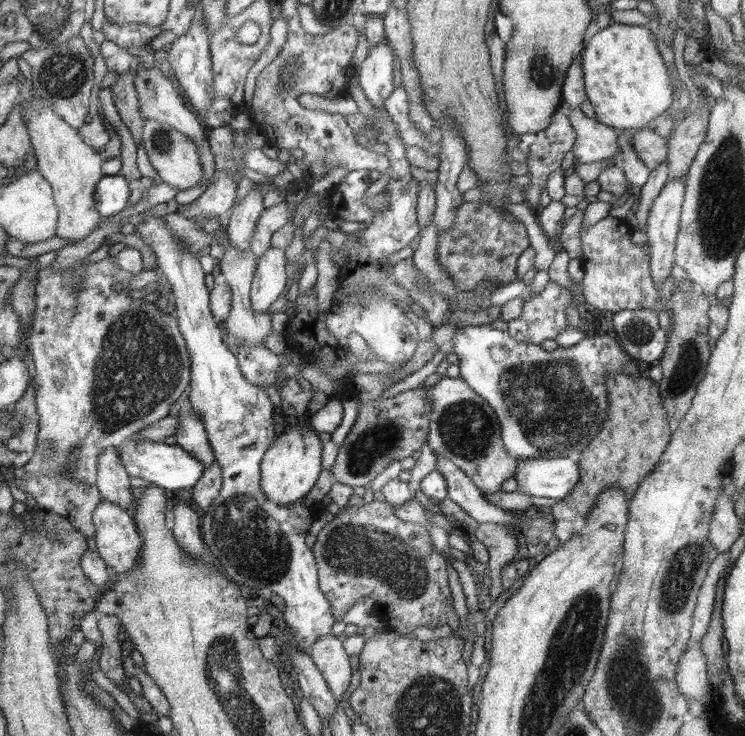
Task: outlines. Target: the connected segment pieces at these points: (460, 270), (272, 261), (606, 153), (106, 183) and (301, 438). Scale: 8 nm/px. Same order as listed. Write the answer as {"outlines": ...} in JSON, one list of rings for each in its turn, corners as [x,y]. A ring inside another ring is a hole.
{"outlines":[[[[481,200],[464,201],[456,209],[453,226],[439,233],[437,257],[454,282],[454,288],[472,292],[485,282],[501,287],[519,278],[517,260],[528,244],[527,228],[514,215]]],[[[269,246],[268,250],[257,258],[256,273],[251,283],[250,299],[256,313],[268,313],[272,303],[276,302],[288,284],[286,275],[285,250]]],[[[568,108],[570,122],[576,131],[572,147],[577,164],[600,162],[616,157],[619,161],[621,146],[617,143],[617,131],[596,118],[589,118],[580,108]]],[[[121,173],[118,175],[104,175],[97,182],[96,209],[102,217],[114,216],[128,206],[130,188],[128,180]]],[[[287,418],[287,427],[272,448],[265,453],[261,462],[261,486],[264,489],[266,498],[278,506],[293,505],[298,500],[302,500],[314,486],[316,478],[323,469],[320,462],[322,454],[322,441],[318,437],[318,432],[314,428],[304,423],[295,423],[297,418]]]]}

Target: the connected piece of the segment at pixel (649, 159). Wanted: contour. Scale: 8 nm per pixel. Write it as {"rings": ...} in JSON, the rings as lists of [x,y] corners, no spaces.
{"rings":[[[644,127],[632,135],[631,143],[636,156],[650,169],[656,169],[669,154],[669,143],[657,131]]]}

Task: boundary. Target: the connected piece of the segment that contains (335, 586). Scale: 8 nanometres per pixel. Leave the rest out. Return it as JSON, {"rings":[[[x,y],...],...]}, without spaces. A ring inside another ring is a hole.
{"rings":[[[358,492],[358,500],[354,500],[352,496],[349,504],[342,507],[335,518],[316,535],[313,549],[320,566],[320,590],[328,595],[332,604],[332,615],[336,620],[342,621],[354,605],[363,597],[368,597],[372,598],[382,614],[388,615],[388,620],[384,622],[386,627],[398,634],[410,636],[418,626],[432,629],[448,624],[454,631],[458,629],[460,621],[452,606],[443,556],[432,548],[430,534],[424,525],[398,518],[396,509],[390,503],[374,499],[366,503],[361,492]]]}

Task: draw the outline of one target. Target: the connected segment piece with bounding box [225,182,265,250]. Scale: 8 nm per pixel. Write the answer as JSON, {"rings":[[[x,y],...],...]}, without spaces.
{"rings":[[[252,182],[252,190],[234,207],[225,227],[227,237],[239,250],[251,250],[251,242],[261,212],[265,209],[263,198],[257,191],[258,182]]]}

